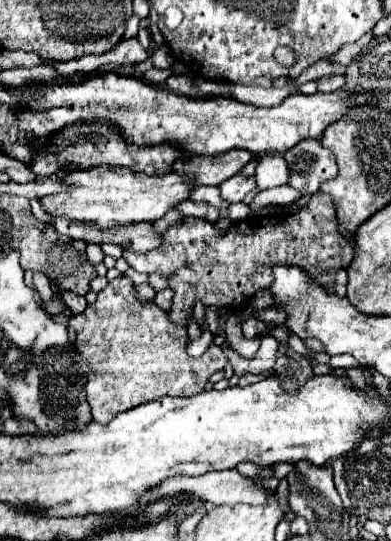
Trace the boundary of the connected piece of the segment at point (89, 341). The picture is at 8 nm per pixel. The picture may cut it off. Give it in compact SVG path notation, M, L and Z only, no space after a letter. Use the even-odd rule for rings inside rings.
M121 275L97 293L97 301L87 305L87 309L71 317L69 325L75 329L75 345L81 353L85 353L91 361L91 377L85 387L87 403L91 405L93 419L97 423L111 423L111 419L133 407L139 407L147 401L157 401L163 395L179 395L191 397L201 393L209 381L209 377L227 365L227 357L214 343L208 348L206 357L189 357L187 353L187 327L173 325L167 319L167 313L159 309L153 301L139 301L135 295L135 285L127 275Z

